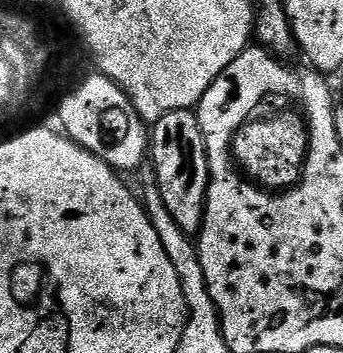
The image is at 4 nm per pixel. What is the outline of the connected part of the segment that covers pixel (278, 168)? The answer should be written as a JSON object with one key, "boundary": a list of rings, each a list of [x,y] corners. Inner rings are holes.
{"boundary":[[[279,113],[257,120],[250,120],[235,133],[232,155],[236,164],[252,182],[266,190],[280,191],[294,187],[302,178],[304,161],[307,159],[309,129],[306,120],[295,113]]]}

